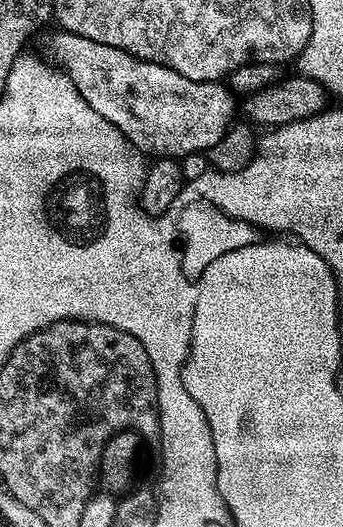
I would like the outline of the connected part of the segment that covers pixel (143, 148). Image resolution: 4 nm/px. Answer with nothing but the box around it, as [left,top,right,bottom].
[48,29,238,160]

